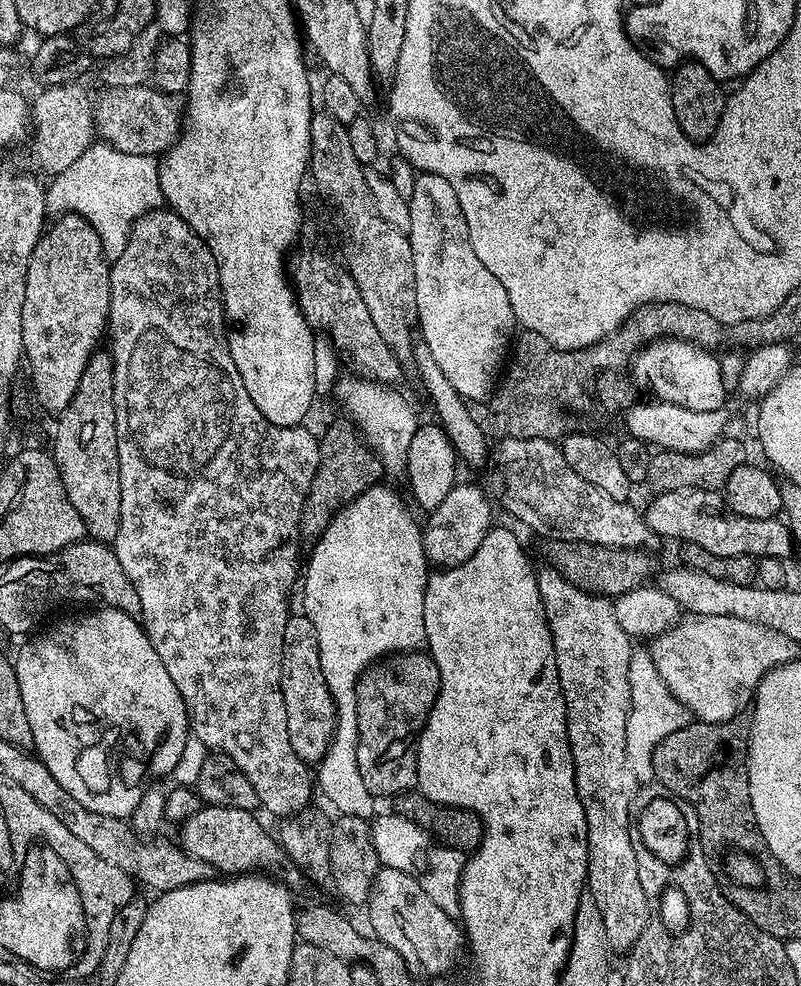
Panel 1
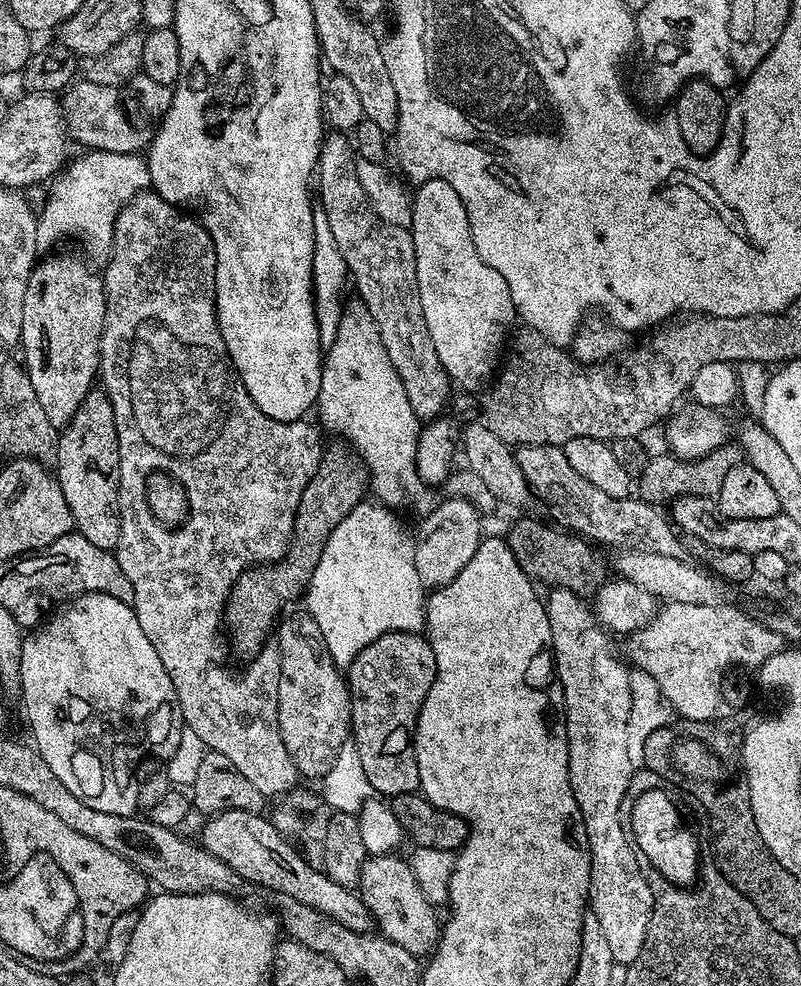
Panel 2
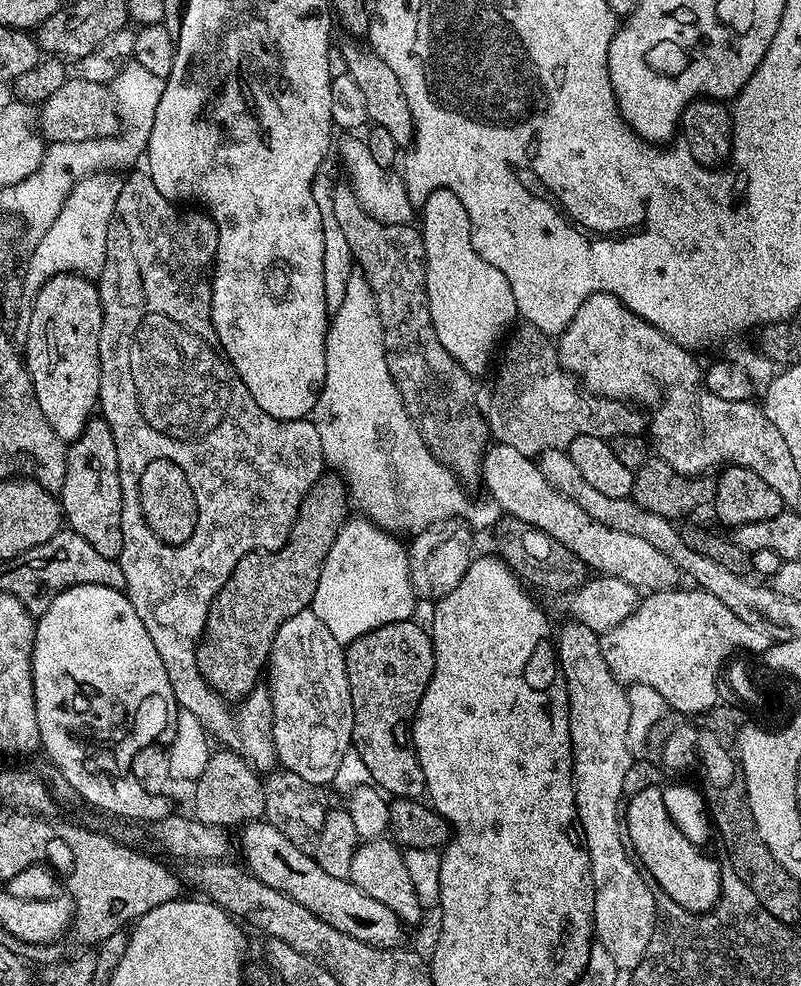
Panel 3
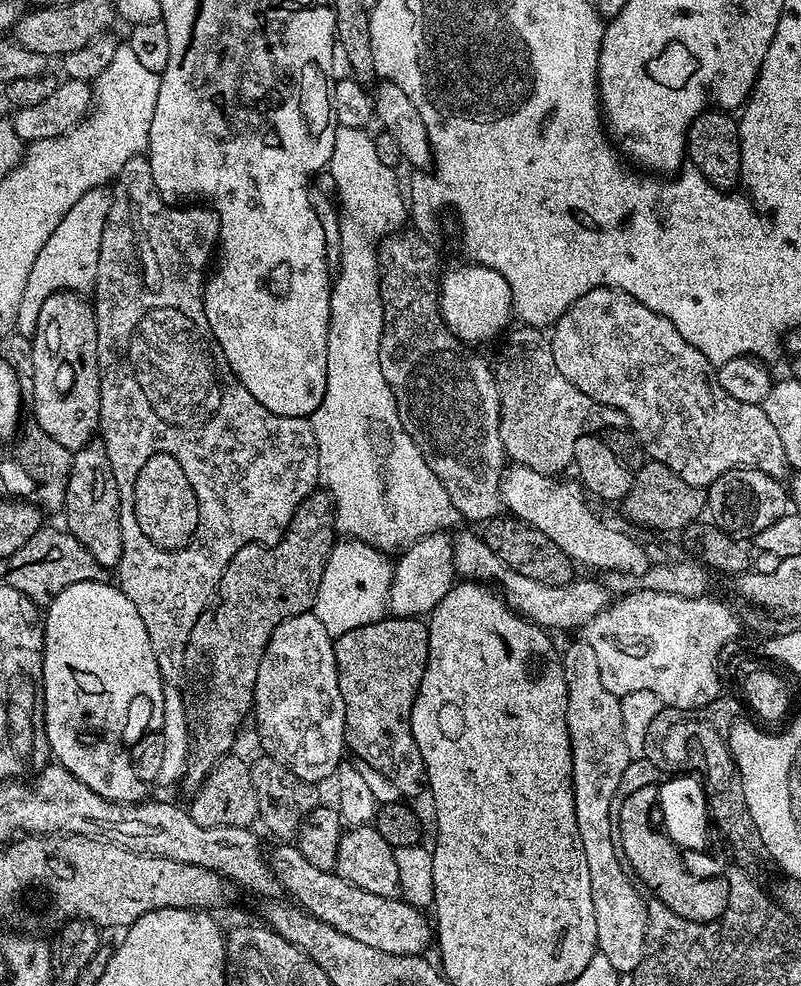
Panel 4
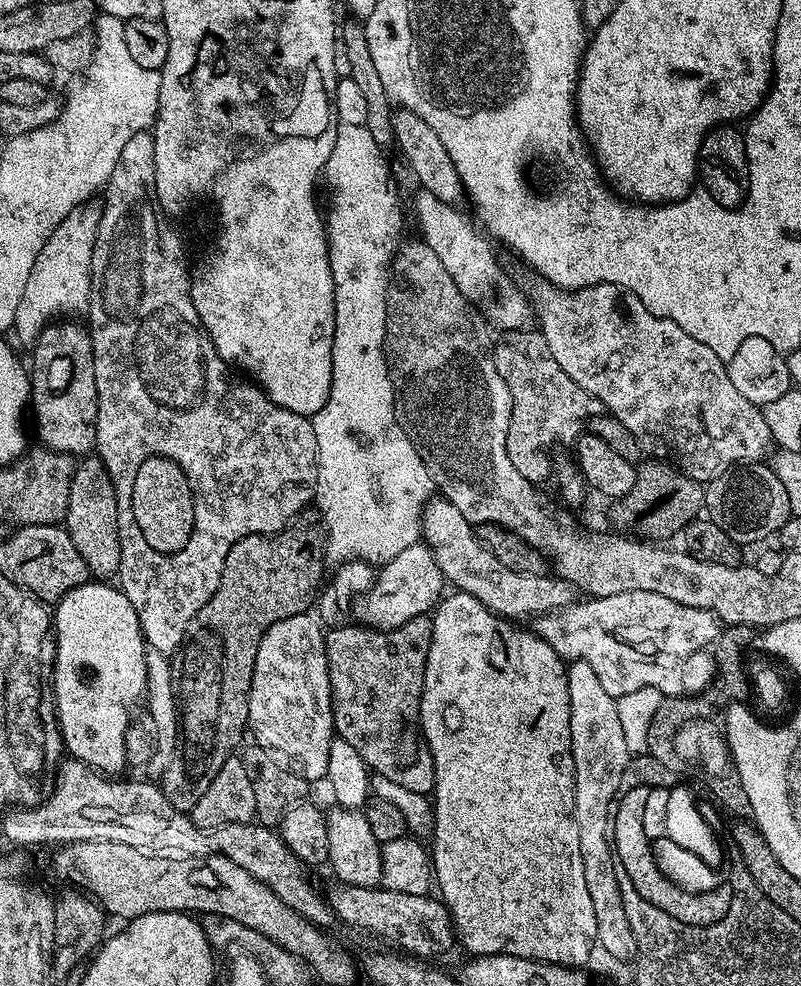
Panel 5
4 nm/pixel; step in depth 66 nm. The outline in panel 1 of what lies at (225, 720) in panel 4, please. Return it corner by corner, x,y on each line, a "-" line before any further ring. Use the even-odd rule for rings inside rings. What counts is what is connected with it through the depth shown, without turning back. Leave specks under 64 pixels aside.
332,424
319,437
320,457
314,474
314,482
310,482
310,490
306,493
306,502
300,519
300,534
304,538
315,538
326,530
332,517
345,508
358,494
367,488
373,488
385,479
386,473
382,462
364,442
363,435
355,424

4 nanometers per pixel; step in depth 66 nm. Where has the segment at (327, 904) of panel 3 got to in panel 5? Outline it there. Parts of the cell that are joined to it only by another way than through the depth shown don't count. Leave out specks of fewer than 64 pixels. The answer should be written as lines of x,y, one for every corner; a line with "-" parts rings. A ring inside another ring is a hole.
339,882
333,885
326,892
326,899
341,925
344,923
352,928
361,928
362,931
393,944
388,946
412,958
428,958
424,956
430,955
432,948
448,948
454,944
452,915
443,900
435,895
402,894
383,886
363,888

